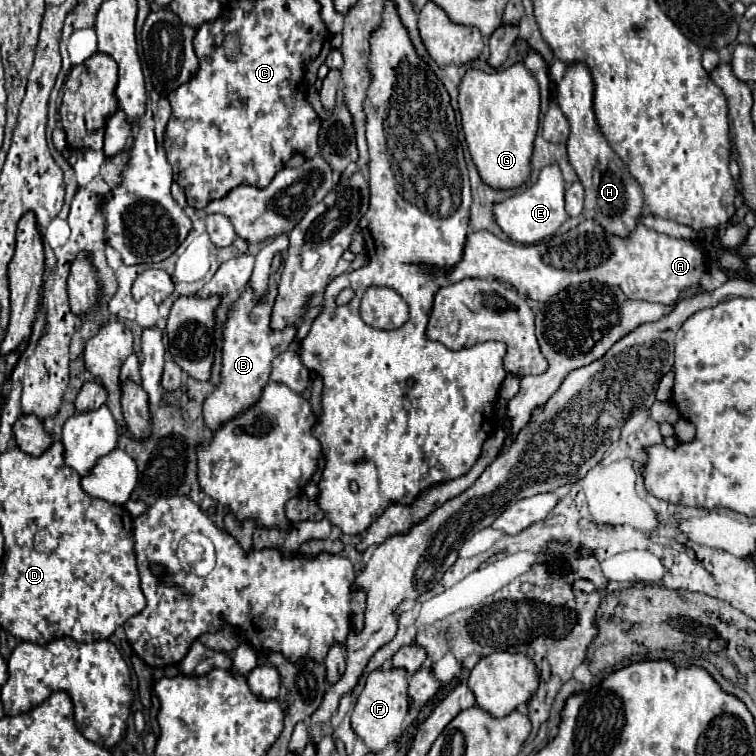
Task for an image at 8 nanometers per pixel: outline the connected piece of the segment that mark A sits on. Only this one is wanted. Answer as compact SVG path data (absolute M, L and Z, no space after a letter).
M584 219L564 235L554 235L538 245L502 241L490 231L468 233L462 261L454 267L454 273L448 273L444 279L456 283L470 277L494 277L510 283L520 295L526 295L532 301L548 301L570 285L596 281L600 285L620 287L628 299L676 305L682 299L682 291L700 285L706 267L708 263L702 245L688 239L656 233L642 223L638 223L628 237L618 237L606 233L594 219Z

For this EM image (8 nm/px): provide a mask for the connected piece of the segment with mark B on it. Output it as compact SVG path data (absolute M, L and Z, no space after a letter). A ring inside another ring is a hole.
M276 253L272 259L272 271L270 271L266 295L258 297L254 293L252 285L248 283L246 291L238 297L238 301L234 301L234 305L228 311L228 319L226 319L224 331L222 331L220 385L204 401L204 421L210 429L216 429L218 425L222 425L222 421L226 421L226 417L234 417L234 413L242 413L242 409L246 409L246 405L252 405L254 401L258 401L262 387L268 383L268 377L270 377L272 359L276 357L276 353L286 351L296 337L298 323L288 325L282 331L274 331L270 327L272 307L274 307L274 299L278 293L276 271L282 267L282 261L284 261L282 253Z

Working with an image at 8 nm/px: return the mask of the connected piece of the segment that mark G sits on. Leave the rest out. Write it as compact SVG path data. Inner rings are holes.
M514 63L508 69L496 69L494 73L468 69L460 83L458 103L468 151L482 181L494 189L520 187L530 175L532 143L538 131L540 89L536 77L524 63Z

